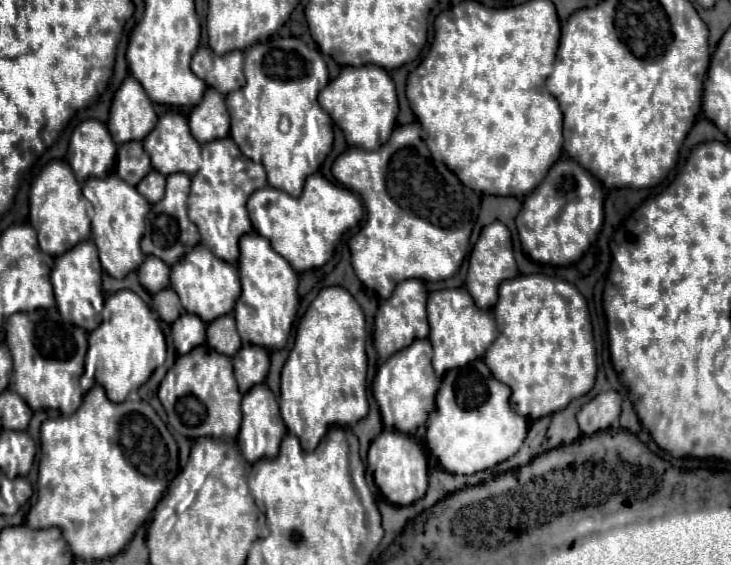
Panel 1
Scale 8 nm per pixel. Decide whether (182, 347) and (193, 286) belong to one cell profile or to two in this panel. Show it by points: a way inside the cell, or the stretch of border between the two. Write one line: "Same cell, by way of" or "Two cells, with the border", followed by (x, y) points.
Two cells, with the border (184, 311), (191, 313), (192, 315), (197, 315), (200, 319), (202, 319), (202, 321), (205, 324), (207, 324)

